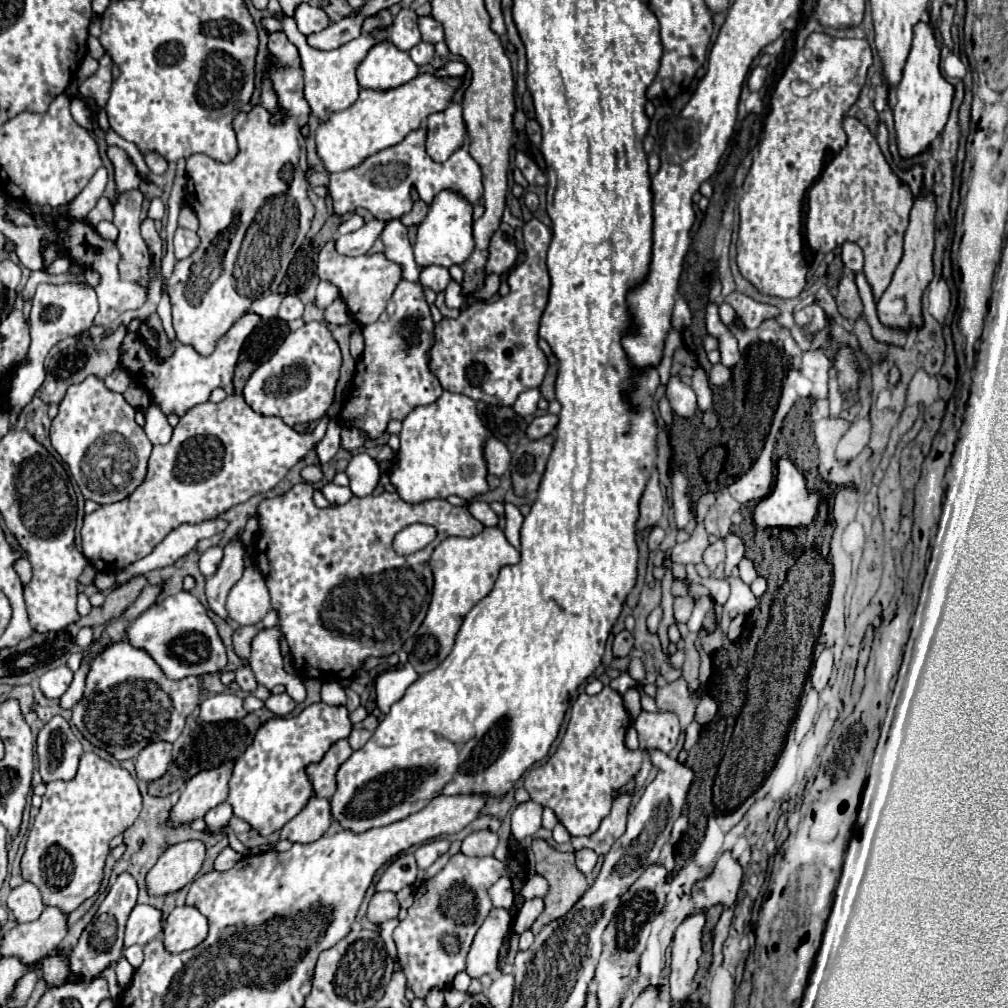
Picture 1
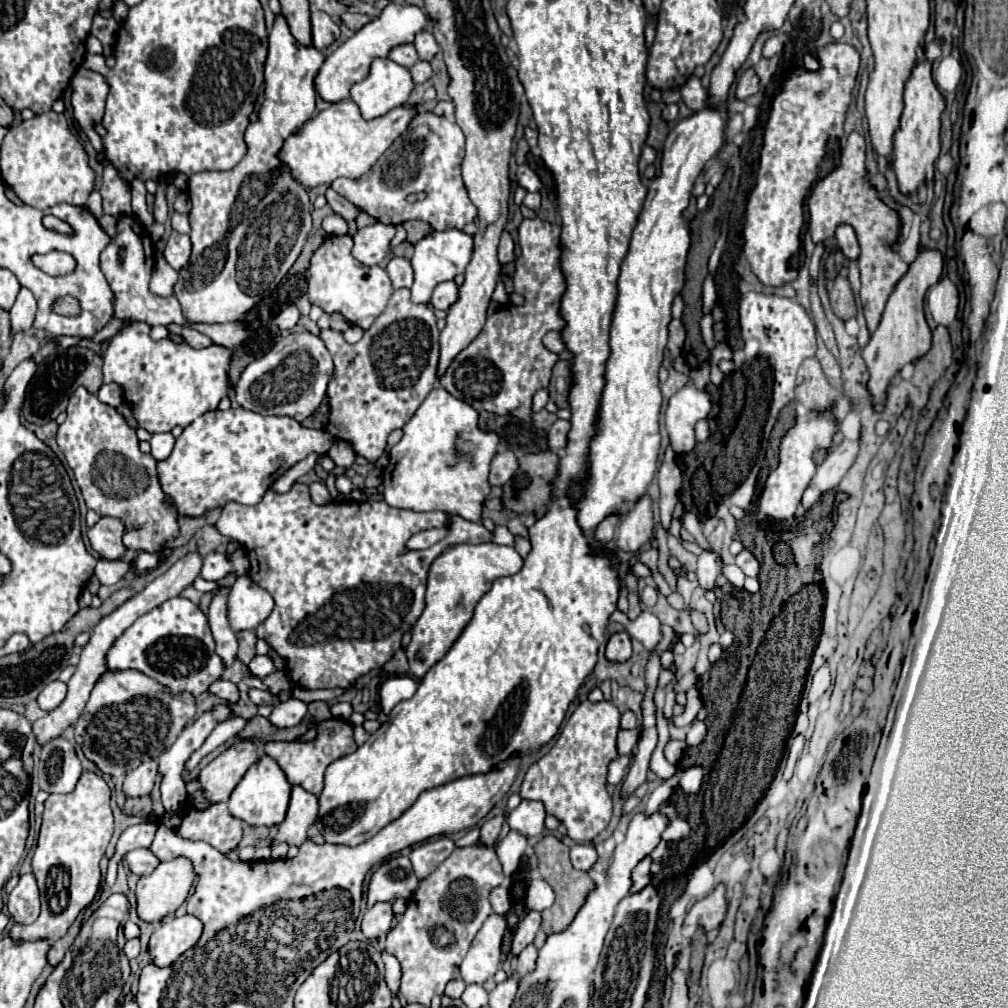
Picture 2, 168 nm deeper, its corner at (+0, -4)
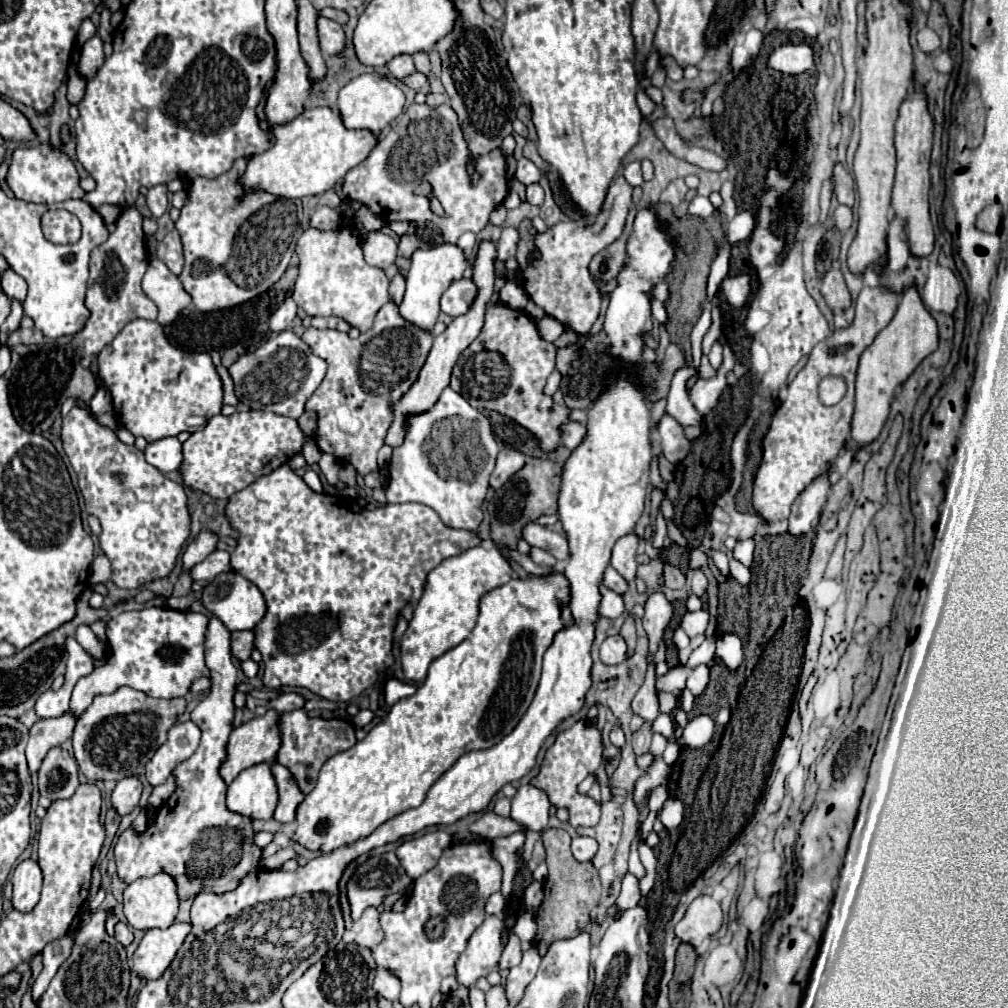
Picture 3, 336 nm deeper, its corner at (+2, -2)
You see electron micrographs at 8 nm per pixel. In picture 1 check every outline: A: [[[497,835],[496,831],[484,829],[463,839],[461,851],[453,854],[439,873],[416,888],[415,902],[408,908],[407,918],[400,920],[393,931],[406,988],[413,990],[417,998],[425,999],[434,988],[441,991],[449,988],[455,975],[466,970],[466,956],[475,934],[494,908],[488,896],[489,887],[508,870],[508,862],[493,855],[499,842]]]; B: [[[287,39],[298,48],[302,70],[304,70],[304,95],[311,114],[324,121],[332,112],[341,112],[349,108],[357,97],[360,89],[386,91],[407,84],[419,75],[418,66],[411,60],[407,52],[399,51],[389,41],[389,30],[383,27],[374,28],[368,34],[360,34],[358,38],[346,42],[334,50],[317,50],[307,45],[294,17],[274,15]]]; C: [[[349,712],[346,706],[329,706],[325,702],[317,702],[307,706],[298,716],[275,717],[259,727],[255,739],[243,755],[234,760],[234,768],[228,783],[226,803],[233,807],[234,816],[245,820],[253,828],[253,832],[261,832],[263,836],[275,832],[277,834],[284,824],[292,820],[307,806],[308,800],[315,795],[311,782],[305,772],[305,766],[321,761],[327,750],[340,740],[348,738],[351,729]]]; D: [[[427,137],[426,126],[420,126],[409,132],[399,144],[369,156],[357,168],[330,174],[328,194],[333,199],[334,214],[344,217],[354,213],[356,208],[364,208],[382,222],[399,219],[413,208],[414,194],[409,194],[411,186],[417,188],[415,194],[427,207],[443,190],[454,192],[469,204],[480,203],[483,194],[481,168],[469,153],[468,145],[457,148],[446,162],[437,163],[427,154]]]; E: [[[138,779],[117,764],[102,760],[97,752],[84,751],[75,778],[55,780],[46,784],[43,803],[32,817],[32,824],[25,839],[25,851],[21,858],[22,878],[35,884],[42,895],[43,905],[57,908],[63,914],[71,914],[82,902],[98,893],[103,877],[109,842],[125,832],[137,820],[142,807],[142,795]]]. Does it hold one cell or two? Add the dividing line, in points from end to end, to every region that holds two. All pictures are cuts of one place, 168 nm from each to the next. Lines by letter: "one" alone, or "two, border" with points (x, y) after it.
A: two, border (460, 851), (471, 856), (492, 855)
B: two, border (388, 40), (379, 41), (358, 64), (355, 76), (360, 88)
C: one
D: one
E: one

